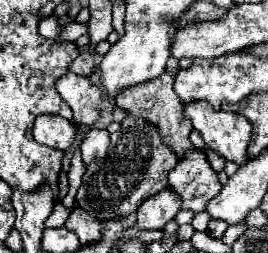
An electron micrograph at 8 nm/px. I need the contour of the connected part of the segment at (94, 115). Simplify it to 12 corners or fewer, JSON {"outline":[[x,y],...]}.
{"outline":[[69,71],[56,90],[76,124],[98,122],[102,92]]}

